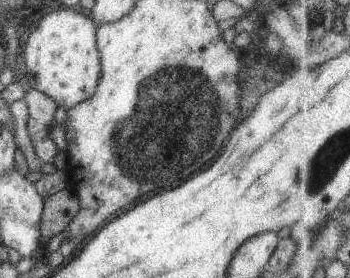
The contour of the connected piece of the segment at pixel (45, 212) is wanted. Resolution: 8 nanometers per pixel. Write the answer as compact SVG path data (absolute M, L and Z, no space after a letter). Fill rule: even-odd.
M67 188L48 196L44 200L39 223L40 238L51 238L62 232L67 223L75 216L79 203L76 196Z

